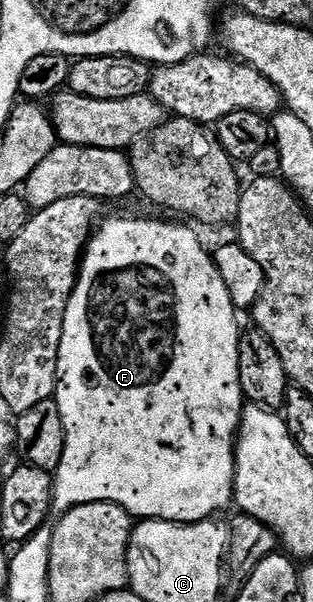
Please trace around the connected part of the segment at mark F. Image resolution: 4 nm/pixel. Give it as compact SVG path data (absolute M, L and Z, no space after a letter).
M114 216L114 217L112 217L112 218L111 218L111 220L106 220L106 221L104 221L104 220L105 220L105 219L103 219L103 220L102 220L102 221L101 221L101 223L99 223L99 224L98 224L98 225L97 225L97 227L95 227L95 228L94 228L94 229L93 229L93 232L92 232L92 235L91 235L91 236L90 236L90 238L89 238L89 240L88 240L88 243L87 243L87 245L86 245L86 247L85 247L85 249L84 249L84 251L83 251L83 254L82 254L82 259L81 259L81 261L80 261L80 263L79 263L79 266L78 266L78 276L77 276L77 279L76 279L76 280L75 280L75 282L74 282L74 288L73 288L73 289L71 289L71 291L70 291L70 297L69 297L69 298L68 298L68 302L67 302L67 303L66 303L66 309L65 309L65 310L64 310L64 316L63 316L63 318L62 318L62 332L61 332L61 333L59 333L59 335L58 335L58 361L57 361L57 362L56 362L56 378L55 378L55 379L54 379L54 394L53 394L53 397L52 397L52 399L53 399L53 401L54 401L54 405L56 405L56 407L58 407L58 410L59 410L59 412L60 412L60 418L61 418L61 419L62 419L62 457L61 457L61 458L60 458L60 460L59 460L59 462L58 462L58 467L57 467L57 468L55 468L55 469L53 469L53 472L52 472L52 508L53 508L53 511L54 511L54 508L55 508L55 510L56 510L56 511L55 511L55 513L58 513L58 514L61 514L61 513L64 513L64 512L67 512L67 511L68 511L68 510L69 510L69 508L75 508L75 507L76 507L76 506L80 506L80 505L81 505L81 504L115 504L115 505L116 505L116 506L120 506L120 507L121 507L121 508L122 508L122 509L123 509L123 510L124 510L124 511L125 511L125 512L129 512L129 513L130 513L130 515L131 515L131 517L134 517L134 518L137 518L137 519L138 519L138 520L139 520L139 521L143 521L143 520L167 520L167 521L168 521L168 522L176 522L176 523L177 523L177 524L195 524L195 523L196 523L196 522L200 522L200 521L201 521L201 520L209 520L209 519L211 519L211 518L214 518L214 517L217 517L217 516L218 516L218 515L219 515L219 514L218 514L218 513L217 513L217 512L222 512L222 511L224 511L224 510L225 510L225 508L226 508L226 507L228 507L228 506L229 506L229 507L231 507L231 504L232 504L232 501L233 501L233 498L234 498L234 450L235 450L235 447L236 447L236 435L237 435L237 433L238 433L238 425L239 425L239 424L240 424L240 423L241 423L241 420L242 420L242 409L243 409L243 407L244 407L244 397L243 397L243 395L242 395L242 387L241 387L241 386L240 386L240 366L239 366L239 365L238 365L238 337L239 337L239 335L240 335L240 327L239 327L239 328L238 328L238 320L237 320L237 318L236 318L236 317L234 317L234 315L236 315L236 309L235 309L235 306L234 306L234 303L233 303L233 302L232 302L232 298L231 298L231 297L230 297L230 295L229 295L229 294L228 294L228 286L224 286L224 278L220 278L220 274L219 274L219 273L218 273L218 271L217 271L217 270L216 270L216 266L215 266L215 265L214 265L214 258L213 258L213 255L211 255L211 253L210 253L210 252L209 252L209 251L207 251L207 252L205 252L205 250L204 250L204 249L202 249L202 244L201 244L201 242L200 242L200 241L198 241L198 236L197 236L197 234L196 234L196 233L194 233L194 232L193 232L193 230L192 230L192 229L190 229L190 228L185 228L185 226L184 226L184 225L182 225L182 224L169 224L169 222L168 222L168 221L166 221L166 220L141 220L141 218L140 218L140 217L138 217L138 216Z

